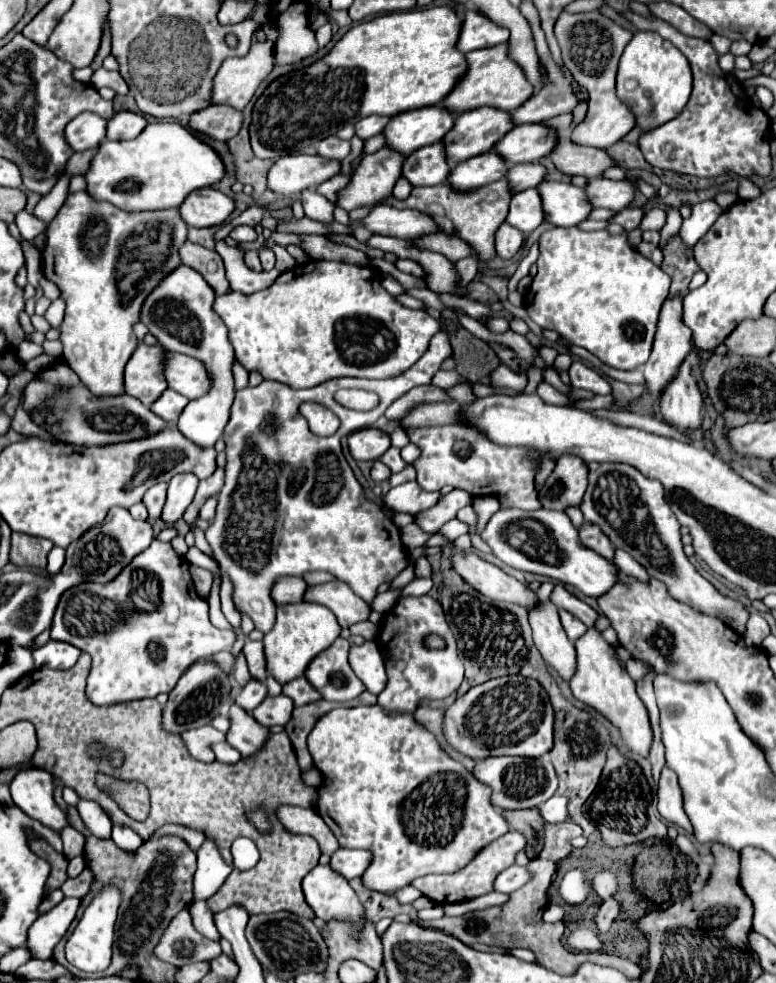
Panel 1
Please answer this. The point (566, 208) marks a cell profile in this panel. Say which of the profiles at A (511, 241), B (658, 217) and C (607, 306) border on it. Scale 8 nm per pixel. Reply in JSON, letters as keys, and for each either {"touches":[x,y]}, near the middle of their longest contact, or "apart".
{"A":"apart","B":"apart","C":{"touches":[563,226]}}

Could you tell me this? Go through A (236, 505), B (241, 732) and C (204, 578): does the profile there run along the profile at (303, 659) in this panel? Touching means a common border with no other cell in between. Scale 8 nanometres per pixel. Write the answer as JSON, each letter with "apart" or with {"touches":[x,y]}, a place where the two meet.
{"A":{"touches":[328,609]},"B":"apart","C":"apart"}

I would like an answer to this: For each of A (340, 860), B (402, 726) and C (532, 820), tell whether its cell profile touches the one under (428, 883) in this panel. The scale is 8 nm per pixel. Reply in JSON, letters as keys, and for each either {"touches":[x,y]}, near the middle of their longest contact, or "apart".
{"A":"apart","B":{"touches":[466,864]},"C":{"touches":[519,832]}}

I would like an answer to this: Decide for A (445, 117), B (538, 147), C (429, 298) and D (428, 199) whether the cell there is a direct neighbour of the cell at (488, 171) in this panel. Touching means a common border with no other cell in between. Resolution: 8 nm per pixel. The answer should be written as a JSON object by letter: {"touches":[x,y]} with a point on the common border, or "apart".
{"A":"apart","B":{"touches":[502,156]},"C":"apart","D":{"touches":[473,189]}}

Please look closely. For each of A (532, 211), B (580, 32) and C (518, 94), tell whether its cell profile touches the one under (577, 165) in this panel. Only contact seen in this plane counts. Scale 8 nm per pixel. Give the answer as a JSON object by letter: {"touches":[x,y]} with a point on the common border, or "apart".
{"A":"apart","B":{"touches":[584,145]},"C":"apart"}

